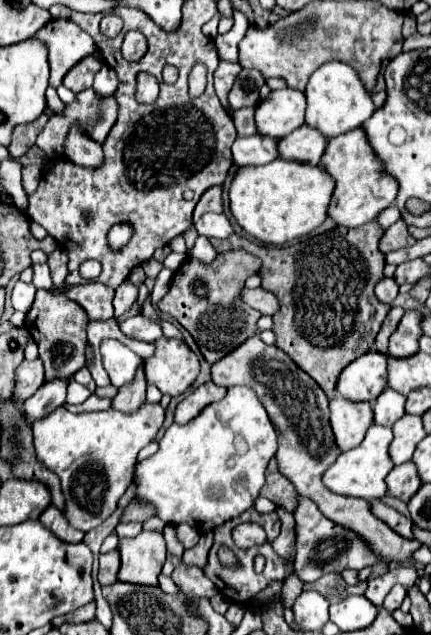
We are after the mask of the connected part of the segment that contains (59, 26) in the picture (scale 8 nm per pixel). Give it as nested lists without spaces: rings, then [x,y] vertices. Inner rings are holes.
[[[50,20],[46,26],[34,34],[48,44],[50,62],[50,86],[58,88],[64,74],[84,56],[96,52],[94,40],[68,20]]]

